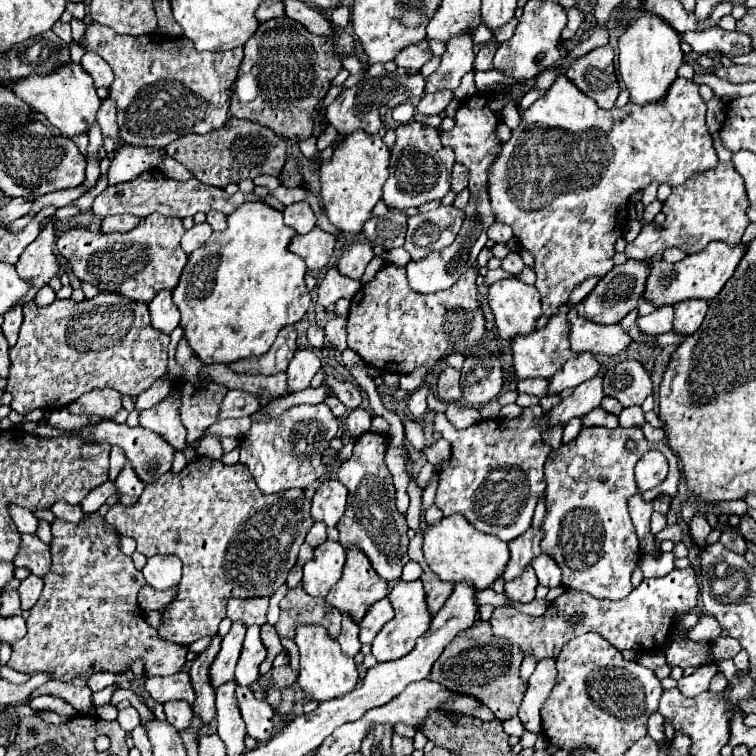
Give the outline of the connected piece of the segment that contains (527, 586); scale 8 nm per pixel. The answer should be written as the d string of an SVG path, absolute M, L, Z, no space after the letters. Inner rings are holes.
M527 567L517 581L505 585L505 595L515 603L531 603L535 599L535 587L537 587L535 571L533 567Z

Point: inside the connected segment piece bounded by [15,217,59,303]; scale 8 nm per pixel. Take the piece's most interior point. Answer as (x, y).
(38, 262)

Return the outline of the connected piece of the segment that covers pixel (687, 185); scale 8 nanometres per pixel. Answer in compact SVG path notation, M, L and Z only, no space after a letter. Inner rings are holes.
M719 163L715 169L707 173L697 173L689 177L683 185L675 187L669 199L663 203L663 211L667 215L665 223L649 223L643 226L637 238L627 245L625 255L629 259L649 261L653 255L672 247L691 255L705 249L711 241L737 245L749 225L745 209L747 193L743 177L733 169L731 163Z

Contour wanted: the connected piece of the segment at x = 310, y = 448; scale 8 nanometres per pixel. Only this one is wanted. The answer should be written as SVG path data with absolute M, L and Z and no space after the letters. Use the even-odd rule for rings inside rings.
M325 403L295 405L275 419L255 421L241 439L241 463L247 465L261 493L281 493L287 489L307 489L323 477L321 451L337 433L337 419Z

